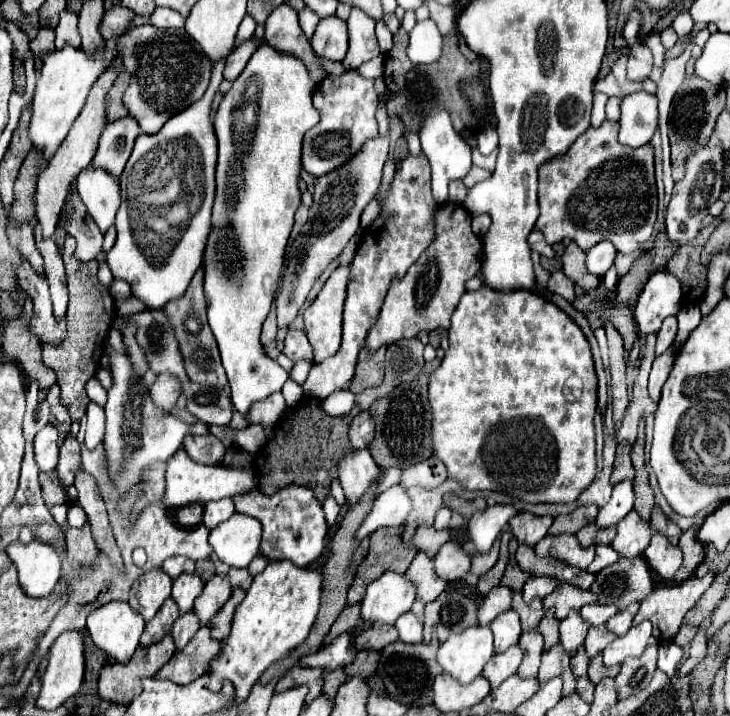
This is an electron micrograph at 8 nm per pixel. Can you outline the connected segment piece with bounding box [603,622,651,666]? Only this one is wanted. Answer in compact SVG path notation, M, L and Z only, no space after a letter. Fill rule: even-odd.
M641 622L639 626L633 626L627 632L627 636L615 638L603 650L603 662L607 666L615 666L615 664L623 664L623 660L627 660L631 656L641 656L645 646L649 644L649 638L651 638L651 624L649 622Z

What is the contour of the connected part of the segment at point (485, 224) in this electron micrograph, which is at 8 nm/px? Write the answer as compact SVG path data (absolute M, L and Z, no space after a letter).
M479 214L479 216L473 216L471 218L471 224L473 224L473 232L477 232L479 236L483 236L491 224L491 216L487 214Z

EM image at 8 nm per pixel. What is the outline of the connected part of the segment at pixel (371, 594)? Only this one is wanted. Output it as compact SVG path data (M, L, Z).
M385 572L379 580L367 586L365 598L361 600L363 622L395 624L395 620L411 610L415 602L413 584L397 572Z

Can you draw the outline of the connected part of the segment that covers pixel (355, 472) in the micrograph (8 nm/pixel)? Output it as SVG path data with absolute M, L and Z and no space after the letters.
M353 450L349 452L337 466L339 482L345 490L345 498L349 504L357 502L361 494L369 488L373 480L383 476L383 470L375 464L369 450Z

